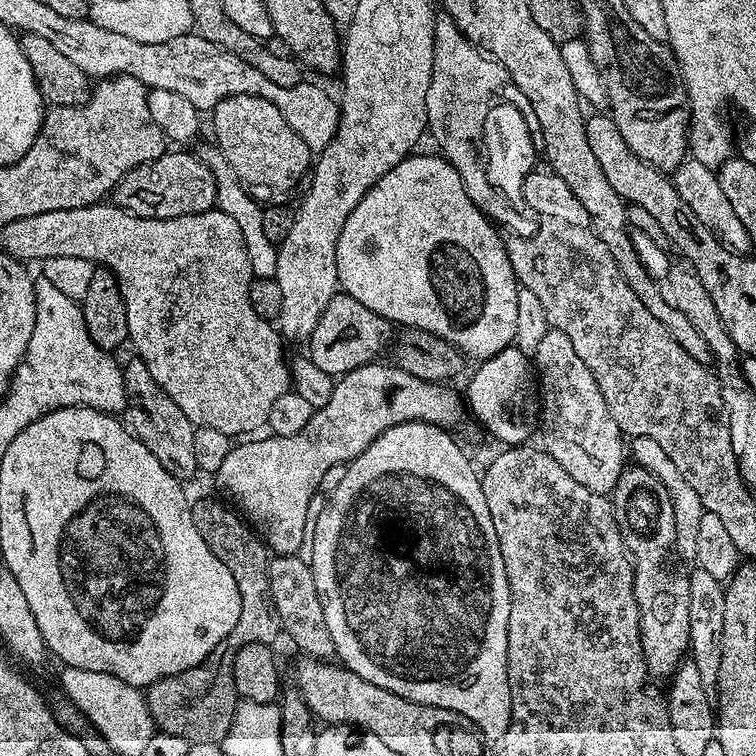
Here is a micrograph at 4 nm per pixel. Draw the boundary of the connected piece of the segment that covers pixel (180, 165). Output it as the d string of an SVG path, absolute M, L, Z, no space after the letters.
M188 150L176 151L180 152L165 151L158 158L128 171L113 188L113 203L125 212L132 212L138 217L154 217L157 220L213 211L216 208L216 180L212 176L212 171L200 161L199 155L192 153L191 156Z

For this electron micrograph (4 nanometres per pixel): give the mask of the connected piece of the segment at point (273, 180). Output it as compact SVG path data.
M238 94L218 102L211 109L210 116L212 132L216 135L215 147L226 158L237 182L254 200L259 200L264 206L278 204L287 201L287 196L296 187L301 187L300 179L309 175L314 153L302 138L298 138L298 134L294 134L294 130L290 130L278 106L266 102L266 98Z

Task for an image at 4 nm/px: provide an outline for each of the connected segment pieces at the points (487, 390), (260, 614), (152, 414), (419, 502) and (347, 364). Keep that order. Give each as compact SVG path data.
M515 346L504 348L497 356L489 356L484 364L468 380L468 400L466 396L466 408L469 413L480 419L480 424L496 440L501 440L501 445L523 445L528 435L534 432L534 368L530 358L522 354Z
M223 499L220 500L195 501L192 504L192 517L194 526L198 534L202 534L206 546L210 546L210 550L224 563L226 570L229 570L234 582L237 583L242 604L239 606L239 618L235 623L231 639L240 644L269 645L273 643L276 632L278 636L280 630L272 606L272 596L269 594L269 549L263 539L244 520Z
M139 358L131 359L128 361L125 359L122 364L126 398L128 399L127 427L133 436L140 439L142 446L146 446L146 450L150 450L150 454L154 454L154 458L158 458L158 462L162 462L166 471L179 479L187 480L186 478L190 477L193 469L196 468L194 434L197 425L192 424L190 418L186 418L186 414L182 414L182 410L178 410L178 406L174 406L174 402L165 394L162 386L158 386L158 382L154 382L150 370L146 370L146 362L142 362Z
M411 420L405 424L399 424L393 428L388 428L374 442L370 442L370 446L366 446L366 450L362 454L358 454L358 458L348 461L344 473L342 474L342 482L338 482L338 486L333 492L327 493L324 509L320 513L315 513L314 523L310 528L310 548L312 544L312 556L310 555L310 567L312 569L312 577L314 578L314 586L318 590L318 598L322 602L322 614L326 618L326 630L330 632L330 638L336 647L335 655L338 657L339 663L345 668L349 668L354 674L358 674L362 678L366 678L366 682L374 682L374 686L382 686L382 690L390 690L394 694L398 694L402 698L406 698L415 704L425 704L426 706L434 706L435 708L445 708L451 712L457 712L475 731L484 737L485 741L496 742L503 741L506 730L510 726L510 718L512 717L512 707L510 706L510 682L508 681L508 627L510 626L510 586L506 578L506 566L502 566L502 550L498 546L498 534L494 534L494 522L490 522L490 510L486 506L486 494L482 494L482 486L480 485L481 473L472 469L472 464L468 461L466 453L460 449L458 441L452 437L451 431L439 428L433 424L427 424L421 420Z
M340 290L330 298L330 302L318 324L314 326L312 335L306 341L306 355L319 369L333 378L339 378L344 373L354 370L358 366L366 366L377 359L380 351L385 351L386 341L393 335L394 328L374 310L362 306L358 298Z

